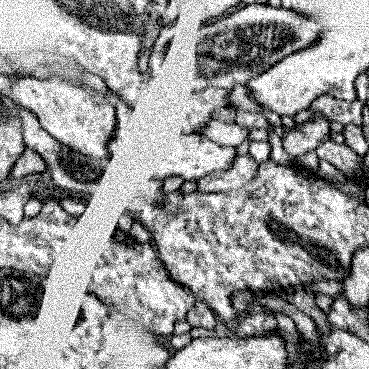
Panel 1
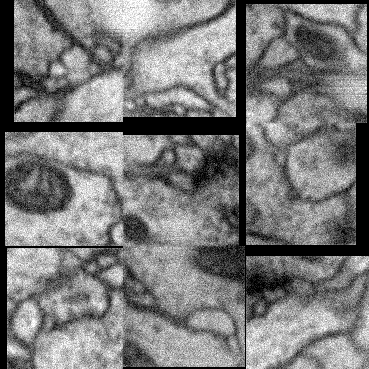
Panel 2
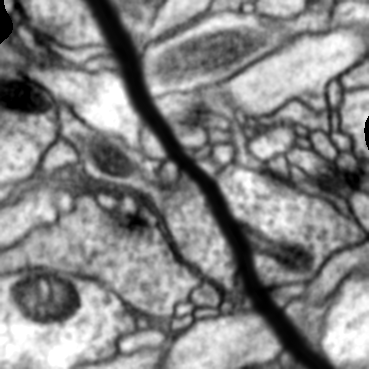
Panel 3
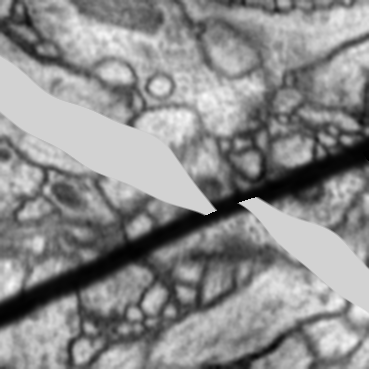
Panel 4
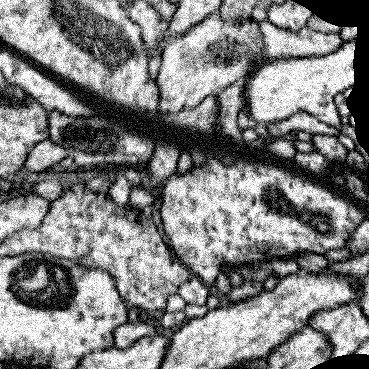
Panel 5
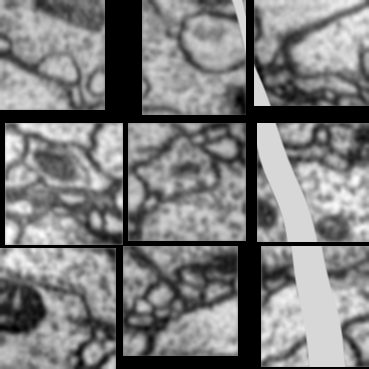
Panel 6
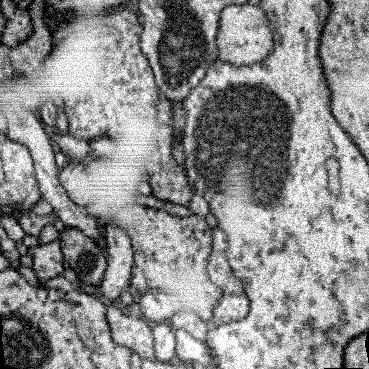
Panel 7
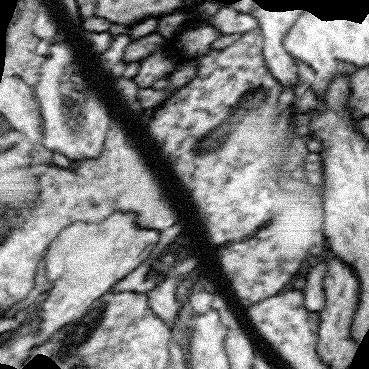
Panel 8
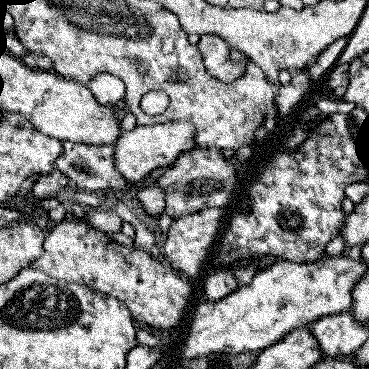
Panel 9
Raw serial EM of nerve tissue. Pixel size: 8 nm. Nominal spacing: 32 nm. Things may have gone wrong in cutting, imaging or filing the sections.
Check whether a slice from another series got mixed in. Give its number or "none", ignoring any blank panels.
7

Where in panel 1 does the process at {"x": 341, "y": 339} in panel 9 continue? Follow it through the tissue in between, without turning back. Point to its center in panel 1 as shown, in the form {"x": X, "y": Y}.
{"x": 351, "y": 367}

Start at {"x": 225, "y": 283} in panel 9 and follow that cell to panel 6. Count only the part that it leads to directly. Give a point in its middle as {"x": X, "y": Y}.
{"x": 216, "y": 291}

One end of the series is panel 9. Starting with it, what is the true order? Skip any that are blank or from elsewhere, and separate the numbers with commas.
9, 4, 6, 2, 5, 8, 3, 1

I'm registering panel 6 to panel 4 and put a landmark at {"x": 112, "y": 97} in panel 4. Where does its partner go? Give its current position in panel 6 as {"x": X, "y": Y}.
{"x": 53, "y": 95}

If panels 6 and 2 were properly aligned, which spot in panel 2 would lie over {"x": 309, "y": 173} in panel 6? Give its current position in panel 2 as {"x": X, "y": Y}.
{"x": 155, "y": 193}

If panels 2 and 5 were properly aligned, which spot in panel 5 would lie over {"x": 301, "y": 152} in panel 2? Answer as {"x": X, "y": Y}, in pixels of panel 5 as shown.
{"x": 181, "y": 48}

